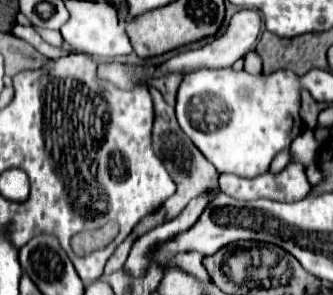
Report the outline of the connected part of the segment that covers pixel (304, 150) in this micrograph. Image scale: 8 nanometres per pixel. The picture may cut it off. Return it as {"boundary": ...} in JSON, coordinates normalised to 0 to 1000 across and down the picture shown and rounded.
{"boundary":[[[913,441],[871,495],[877,508],[877,549],[931,556],[937,549],[937,441]]]}

